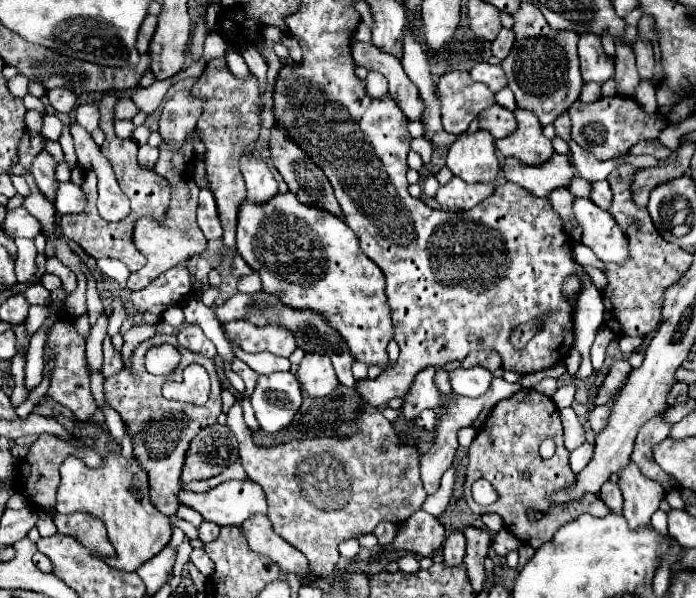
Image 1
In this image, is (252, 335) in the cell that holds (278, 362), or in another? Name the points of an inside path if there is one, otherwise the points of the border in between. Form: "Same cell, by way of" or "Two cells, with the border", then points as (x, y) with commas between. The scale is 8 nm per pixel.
Two cells, with the border (233, 343), (238, 344), (242, 348), (242, 351), (248, 353), (261, 353), (267, 351), (277, 356), (289, 357)

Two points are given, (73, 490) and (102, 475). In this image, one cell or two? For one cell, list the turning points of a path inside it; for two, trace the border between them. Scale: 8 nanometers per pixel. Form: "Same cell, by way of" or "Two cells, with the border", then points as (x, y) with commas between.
Same cell, by way of (87, 481)

